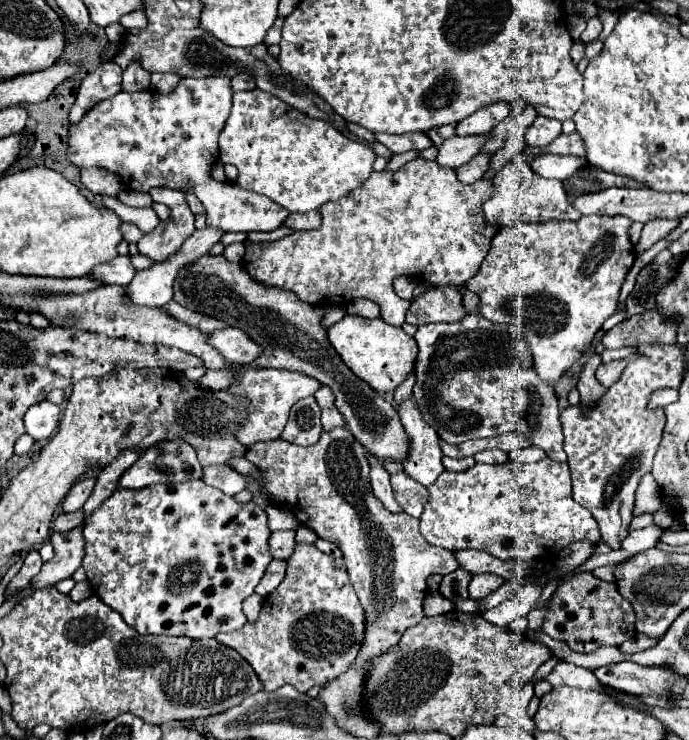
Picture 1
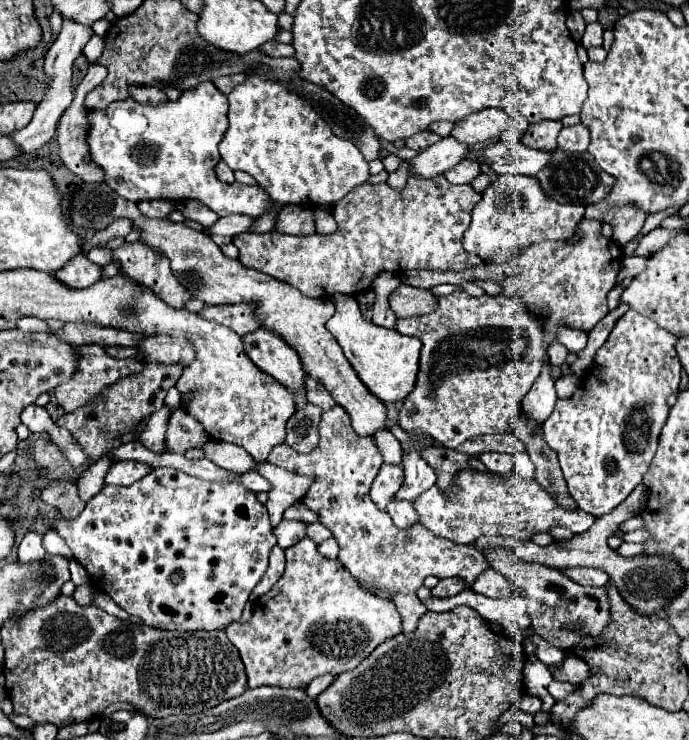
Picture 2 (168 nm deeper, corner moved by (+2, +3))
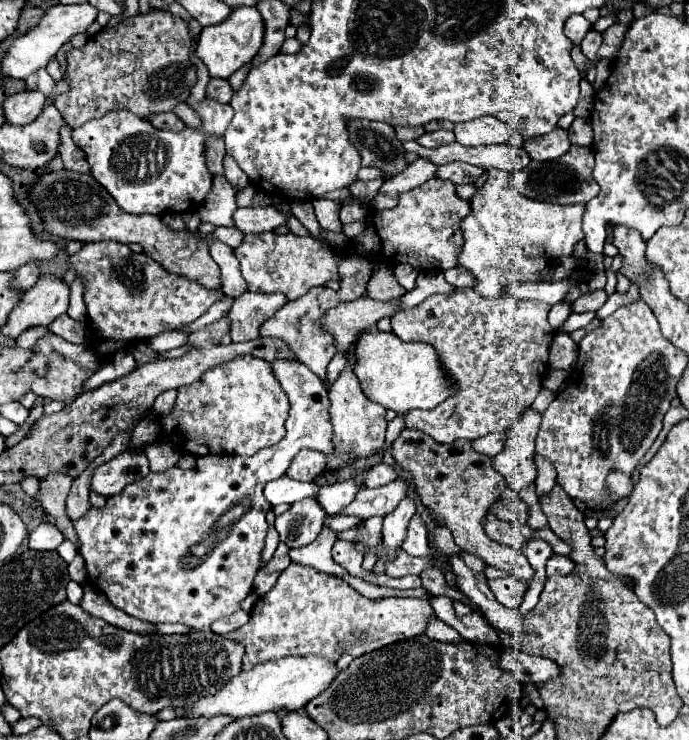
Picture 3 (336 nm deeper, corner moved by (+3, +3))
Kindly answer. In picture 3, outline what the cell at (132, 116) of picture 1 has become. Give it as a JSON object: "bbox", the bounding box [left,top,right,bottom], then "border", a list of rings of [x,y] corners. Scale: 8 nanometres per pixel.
{"bbox":[72,98,232,214],"border":[[[204,98],[196,104],[192,104],[192,110],[200,116],[200,128],[184,126],[180,132],[166,132],[154,128],[148,120],[142,120],[140,116],[134,116],[126,110],[114,110],[108,112],[102,118],[94,118],[80,128],[72,132],[74,142],[86,152],[86,160],[92,168],[92,176],[114,196],[118,206],[124,212],[130,214],[164,214],[168,210],[172,212],[192,212],[192,208],[198,208],[212,186],[212,174],[206,166],[206,154],[204,144],[208,136],[222,136],[232,120],[232,108],[230,104],[222,104],[212,98]]]}

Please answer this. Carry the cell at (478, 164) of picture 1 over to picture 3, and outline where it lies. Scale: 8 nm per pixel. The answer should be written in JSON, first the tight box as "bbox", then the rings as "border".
{"bbox":[438,162,484,184],"border":[[[450,162],[446,166],[438,166],[438,176],[454,184],[474,184],[482,172],[484,168],[470,166],[466,162]]]}

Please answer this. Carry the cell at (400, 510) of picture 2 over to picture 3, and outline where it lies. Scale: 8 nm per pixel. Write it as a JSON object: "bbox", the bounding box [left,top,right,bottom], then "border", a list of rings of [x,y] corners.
{"bbox":[402,514,430,556],"border":[[[420,514],[412,516],[410,528],[406,530],[406,538],[404,538],[404,542],[402,542],[402,548],[404,548],[410,556],[428,556],[428,554],[430,554],[426,522],[422,520]]]}

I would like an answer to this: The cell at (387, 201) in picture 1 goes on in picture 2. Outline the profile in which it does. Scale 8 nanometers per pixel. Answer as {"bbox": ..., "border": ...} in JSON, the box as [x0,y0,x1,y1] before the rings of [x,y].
{"bbox":[233,176,481,298],"border":[[[409,176],[407,188],[395,192],[387,184],[363,184],[351,190],[339,204],[331,208],[331,214],[337,222],[337,232],[323,236],[289,236],[281,232],[245,232],[233,238],[233,244],[239,248],[239,262],[247,268],[255,268],[263,274],[269,274],[275,280],[281,280],[301,294],[311,298],[331,298],[335,292],[357,296],[363,290],[369,290],[373,278],[383,272],[407,272],[407,270],[463,270],[473,264],[473,256],[465,252],[461,240],[463,232],[469,228],[471,210],[479,202],[481,194],[473,192],[469,184],[457,186],[445,180],[445,176],[435,176],[431,180],[417,180]]]}

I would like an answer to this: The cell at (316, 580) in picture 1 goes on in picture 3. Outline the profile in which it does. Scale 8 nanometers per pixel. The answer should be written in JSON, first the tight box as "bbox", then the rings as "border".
{"bbox":[230,564,432,670],"border":[[[290,564],[276,586],[260,598],[262,606],[254,606],[250,622],[230,632],[246,652],[242,670],[250,670],[266,660],[284,656],[322,656],[338,662],[342,654],[358,658],[398,640],[424,634],[426,618],[432,616],[428,600],[420,598],[364,598],[346,580],[318,572],[304,564]]]}

